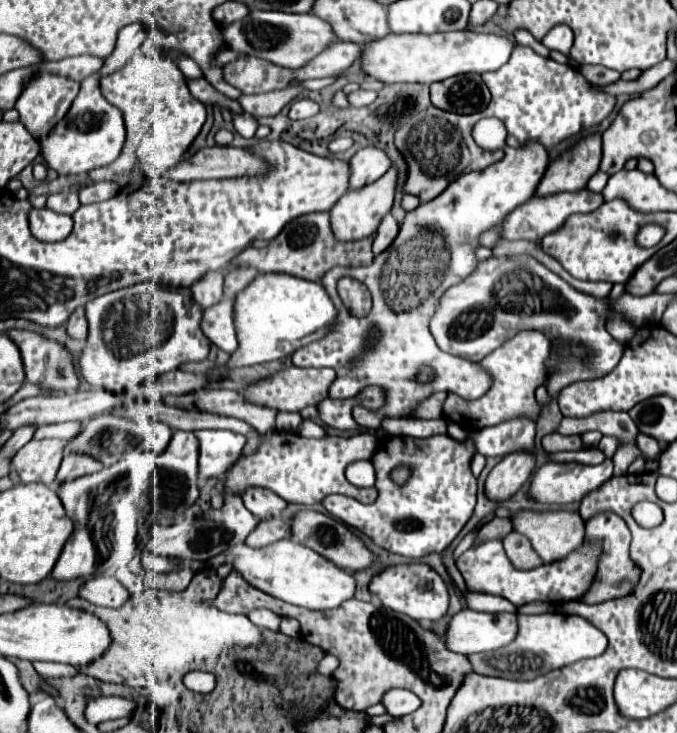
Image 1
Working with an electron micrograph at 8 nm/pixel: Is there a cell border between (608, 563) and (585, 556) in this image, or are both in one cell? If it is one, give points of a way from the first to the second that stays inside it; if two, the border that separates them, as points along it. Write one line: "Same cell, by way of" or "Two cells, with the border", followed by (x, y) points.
Two cells, with the border (579, 600), (589, 590), (589, 586), (592, 586), (597, 569), (596, 559), (598, 559), (600, 554), (599, 544), (590, 545), (585, 540)

